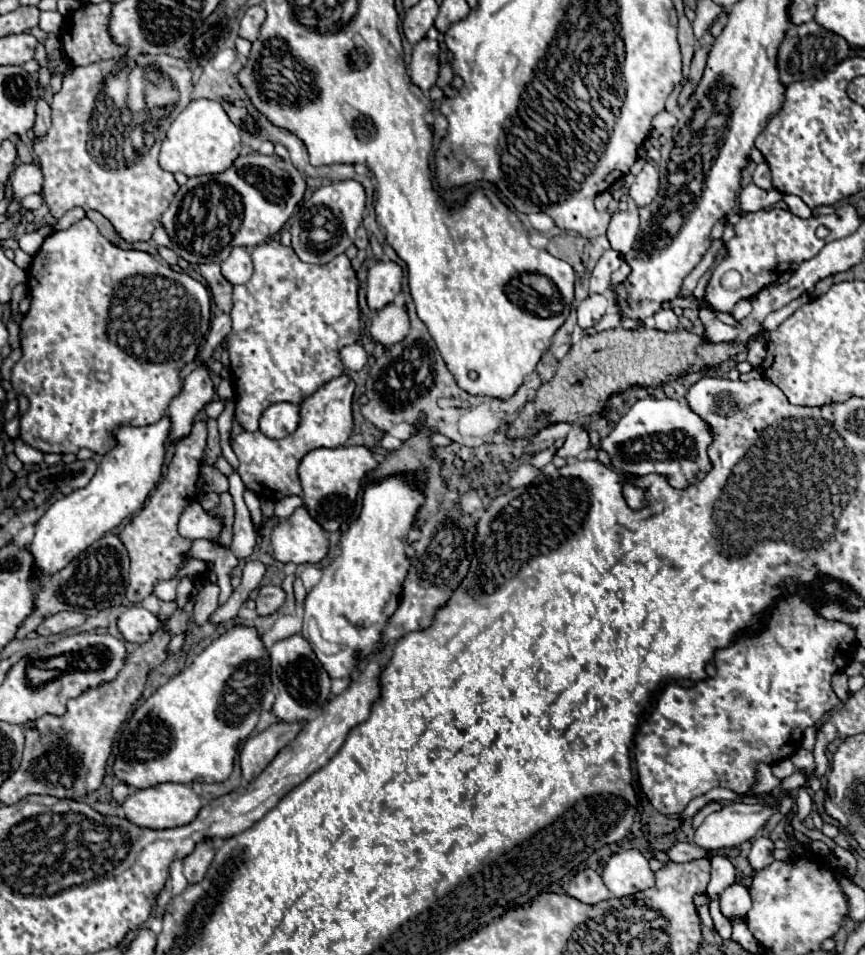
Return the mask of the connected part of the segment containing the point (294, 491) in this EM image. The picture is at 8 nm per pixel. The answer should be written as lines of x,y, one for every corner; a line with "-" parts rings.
349,375
335,377
327,381
313,397
307,397
299,405
299,427
295,433
283,439
269,439
261,431
241,431
231,439
231,447
239,459
239,475
249,491
263,499
283,499
287,495
301,495
301,483
297,477
297,465
305,453
319,449
319,447
341,447
347,443
353,417
351,417
351,399
353,399
355,383

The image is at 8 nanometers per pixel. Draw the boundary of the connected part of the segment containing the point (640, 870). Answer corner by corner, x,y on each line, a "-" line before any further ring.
637,849
611,855
601,877
615,897
633,895
637,891
649,889
655,883
655,875
649,869
647,859

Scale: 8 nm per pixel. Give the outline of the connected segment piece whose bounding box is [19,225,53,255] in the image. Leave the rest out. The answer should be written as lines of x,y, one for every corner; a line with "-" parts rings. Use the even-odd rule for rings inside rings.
43,225
43,227
35,229
35,231
29,231
29,233
25,233
25,235
19,237
19,247
21,247
25,253
35,255
35,253
39,251
43,239
45,239
51,231
53,231
53,225

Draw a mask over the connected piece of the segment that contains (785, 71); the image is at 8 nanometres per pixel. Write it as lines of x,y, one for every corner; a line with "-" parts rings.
815,21
797,25
797,27
789,27
785,33
785,39
781,41
779,51
777,51
779,79
783,85
791,85
795,81
823,77
827,71
835,69
847,55
849,55
847,41
843,37
819,27

